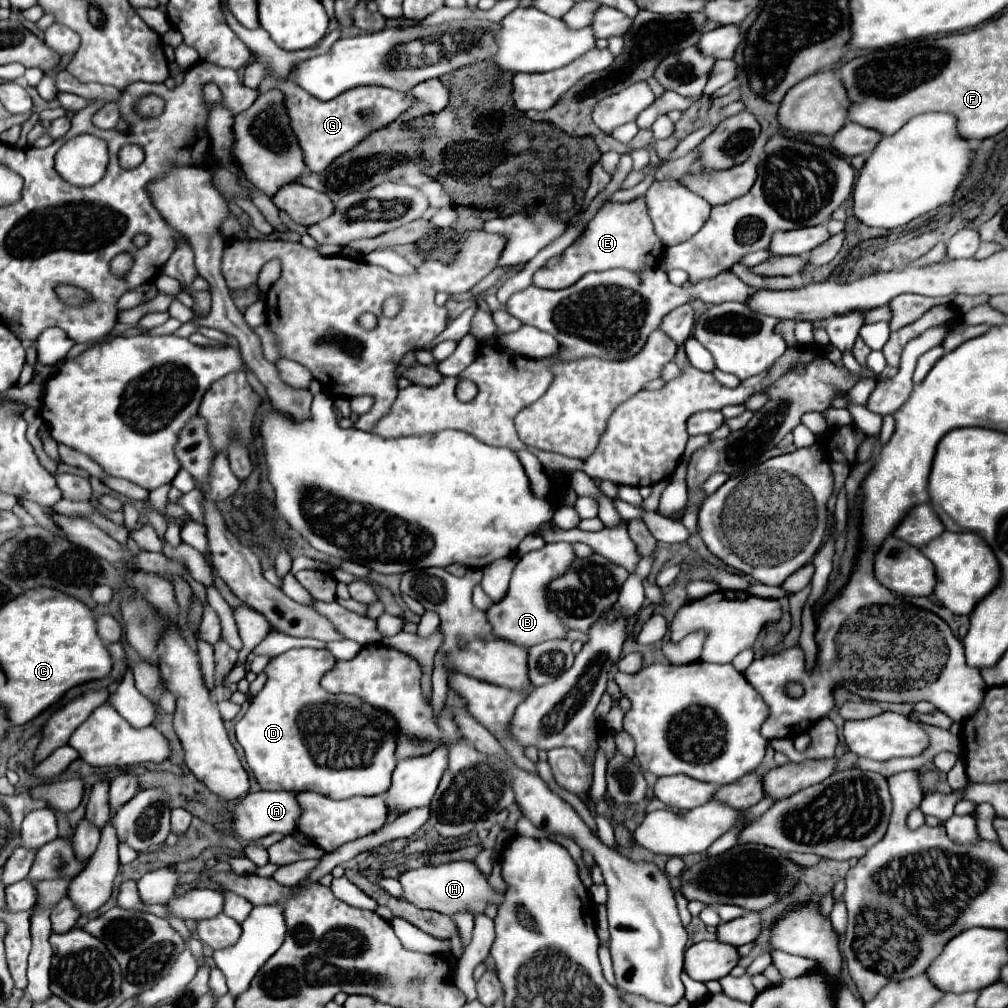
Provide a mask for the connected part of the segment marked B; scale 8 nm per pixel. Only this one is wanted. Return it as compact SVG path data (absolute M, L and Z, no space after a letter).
M546 543L542 549L522 555L518 565L514 567L506 597L488 609L488 619L494 629L492 633L528 647L532 647L534 643L542 643L546 639L564 639L568 629L562 627L562 623L558 623L558 617L546 607L544 593L546 583L550 583L550 579L556 579L566 569L566 565L572 563L572 559L574 553L570 543Z

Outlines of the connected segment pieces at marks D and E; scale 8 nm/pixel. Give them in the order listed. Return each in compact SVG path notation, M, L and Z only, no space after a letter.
M290 649L278 657L274 657L268 665L266 665L266 685L262 687L262 691L252 699L246 715L236 723L236 737L238 743L242 745L244 753L246 753L246 763L250 765L250 769L254 771L260 787L264 791L292 791L292 793L300 793L300 791L314 791L332 799L348 799L350 795L380 795L386 791L386 787L390 787L390 777L392 771L396 767L396 759L394 759L394 721L384 713L378 711L366 703L362 703L358 697L352 695L330 695L320 687L320 677L330 671L330 667L334 665L334 655L328 649Z
M636 197L628 203L604 203L604 207L594 215L594 219L590 219L584 233L562 255L548 259L546 265L534 273L532 285L558 291L574 285L590 271L658 269L662 265L662 257L664 245L654 231L654 223L648 215L646 197Z

